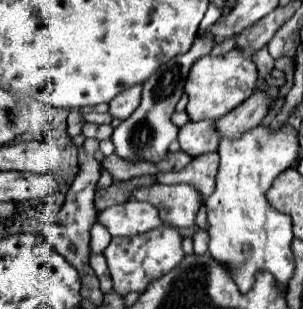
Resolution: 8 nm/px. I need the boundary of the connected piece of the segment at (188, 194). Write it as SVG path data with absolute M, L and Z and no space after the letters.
M152 184L148 188L140 188L132 192L132 198L144 200L156 206L160 212L160 220L174 228L194 226L196 214L200 210L200 202L204 200L200 192L196 192L192 186L186 186L186 184L180 184L180 186Z

